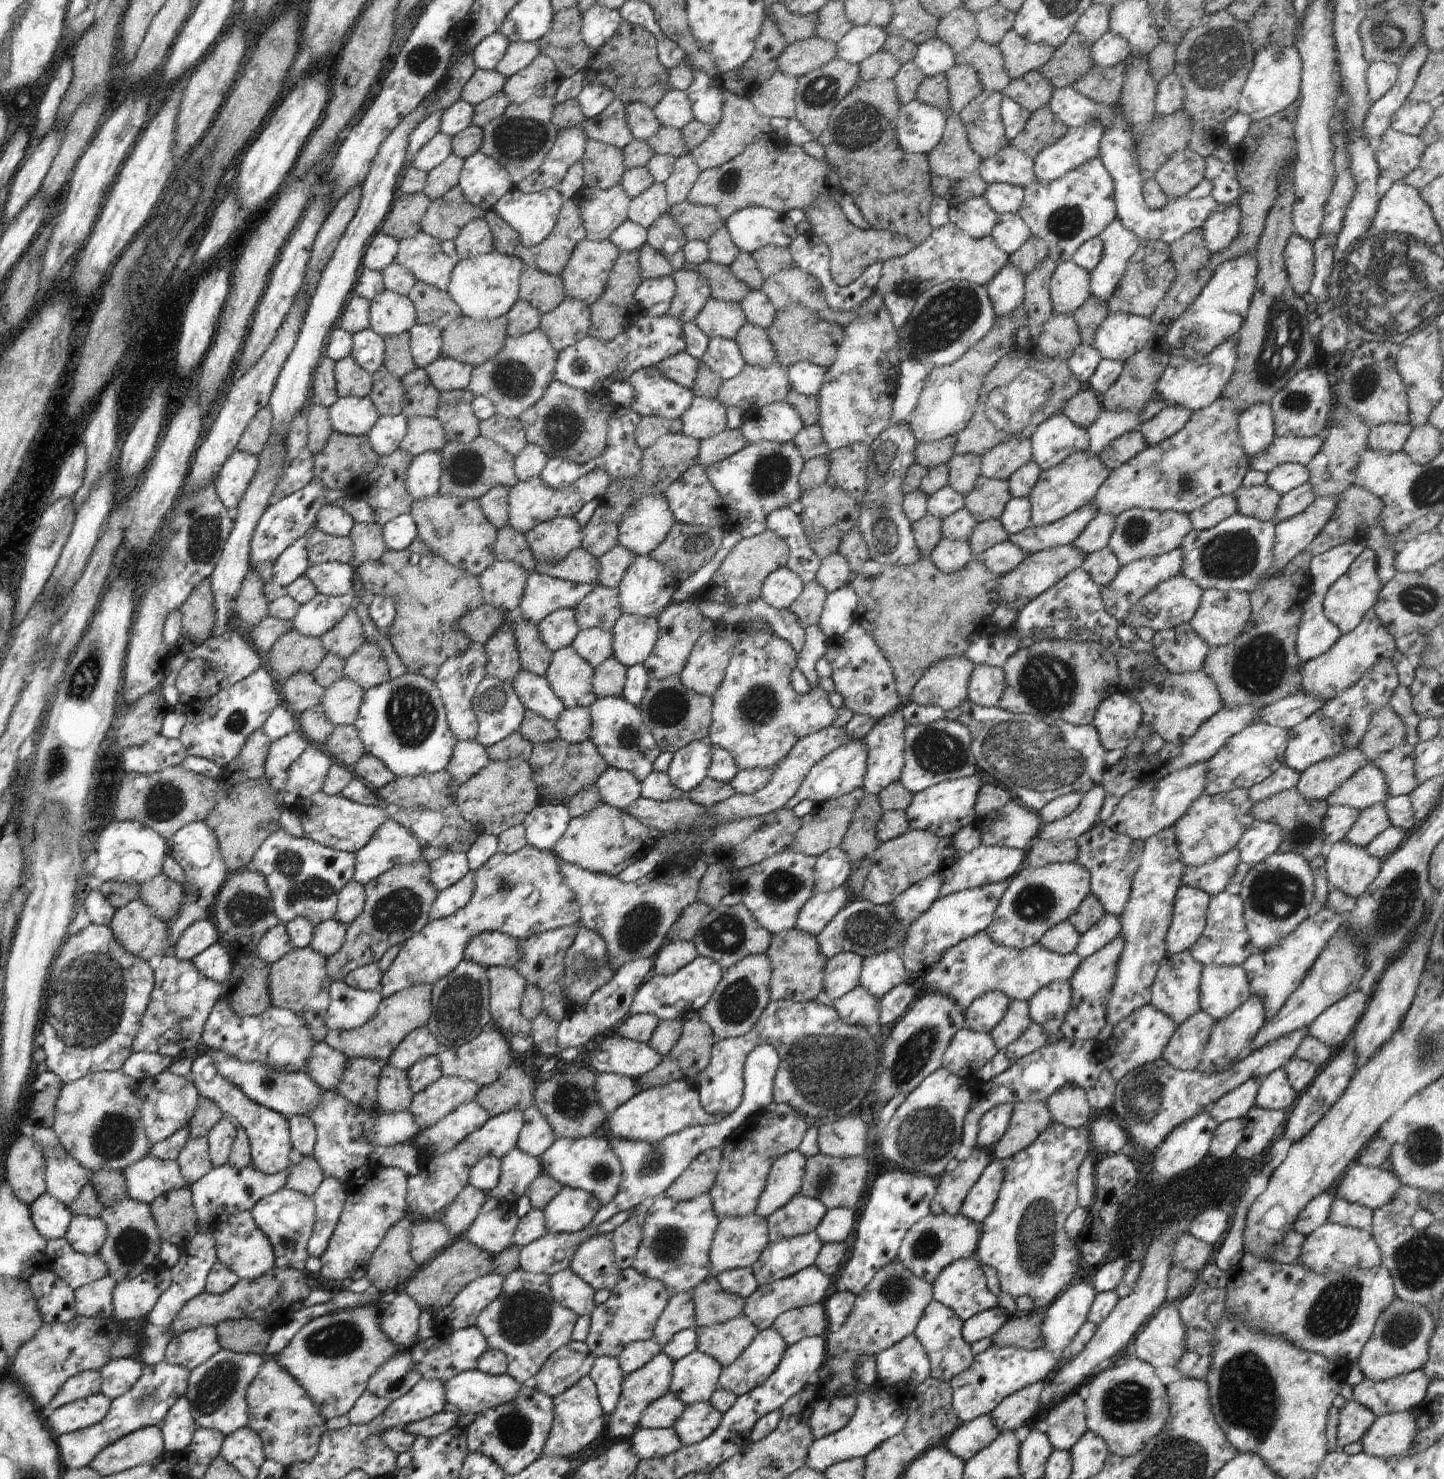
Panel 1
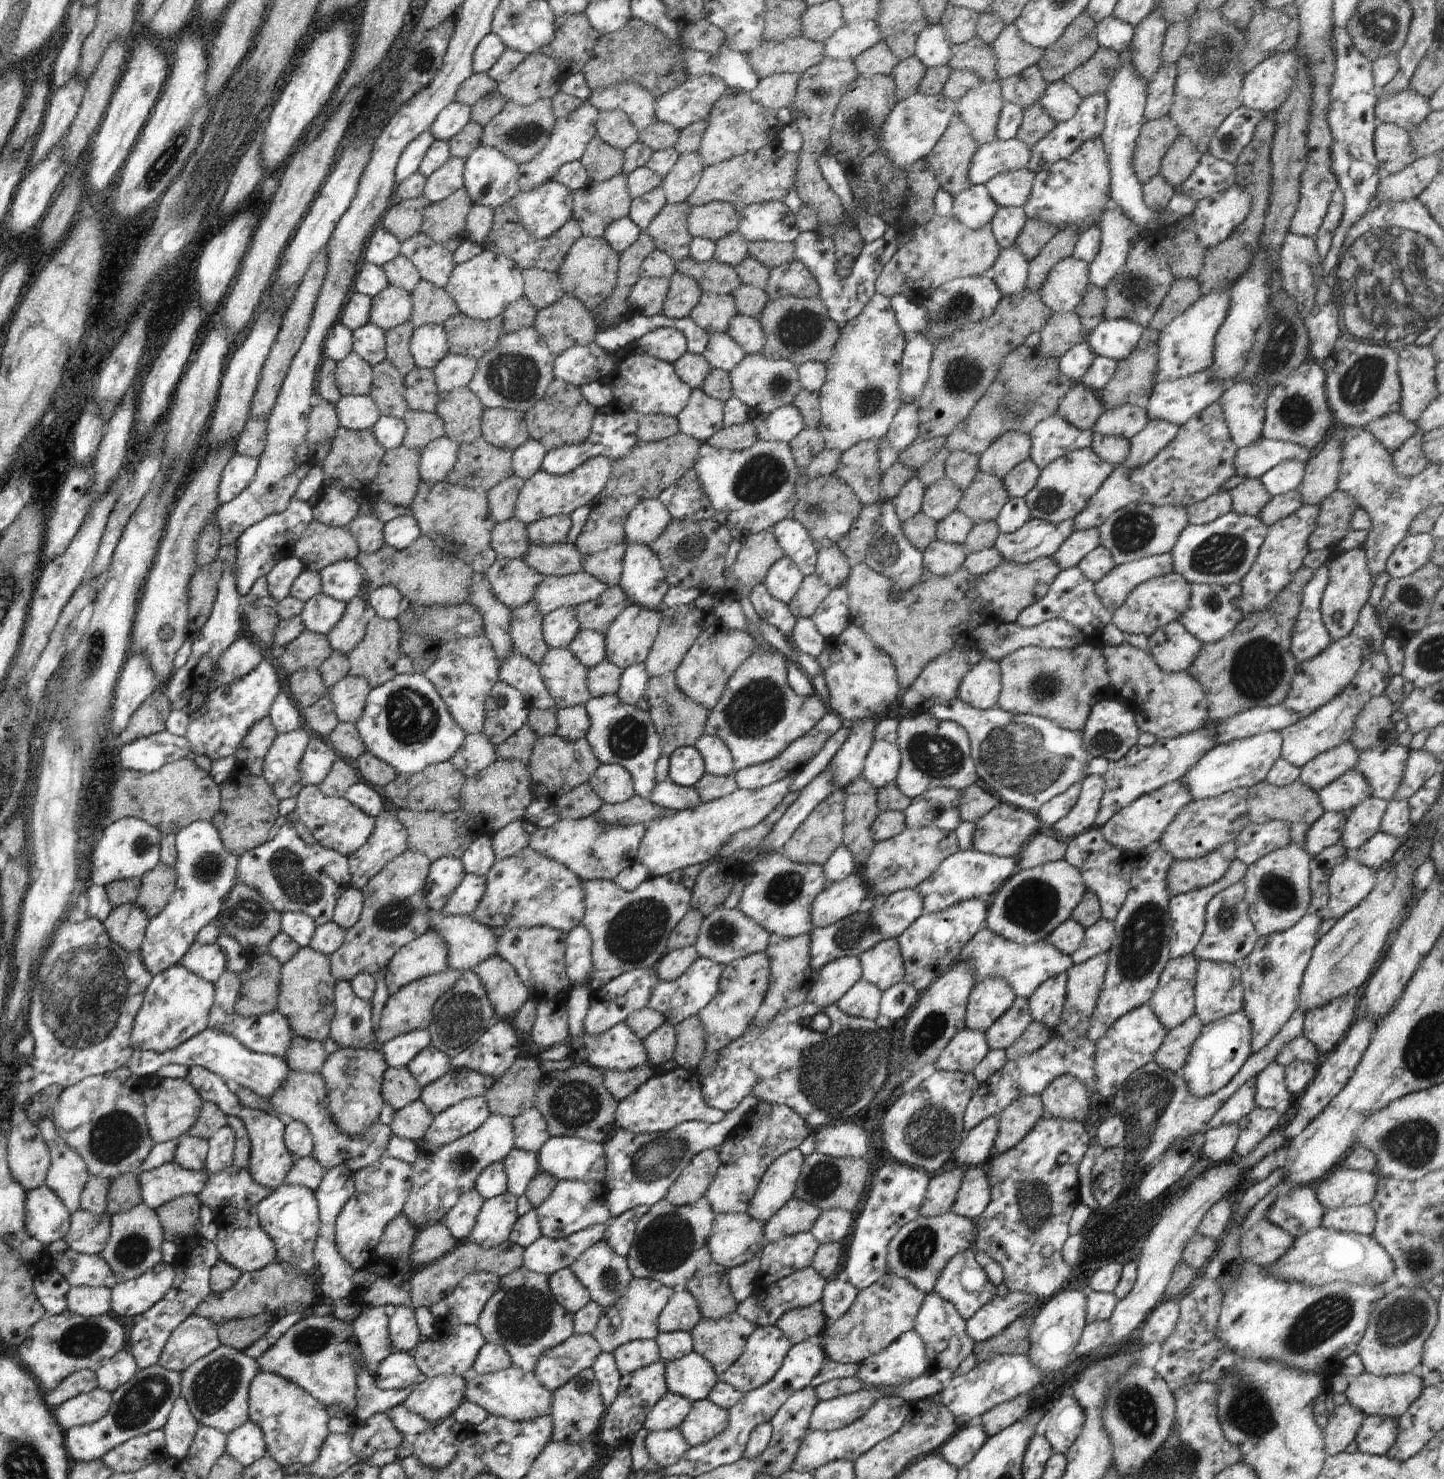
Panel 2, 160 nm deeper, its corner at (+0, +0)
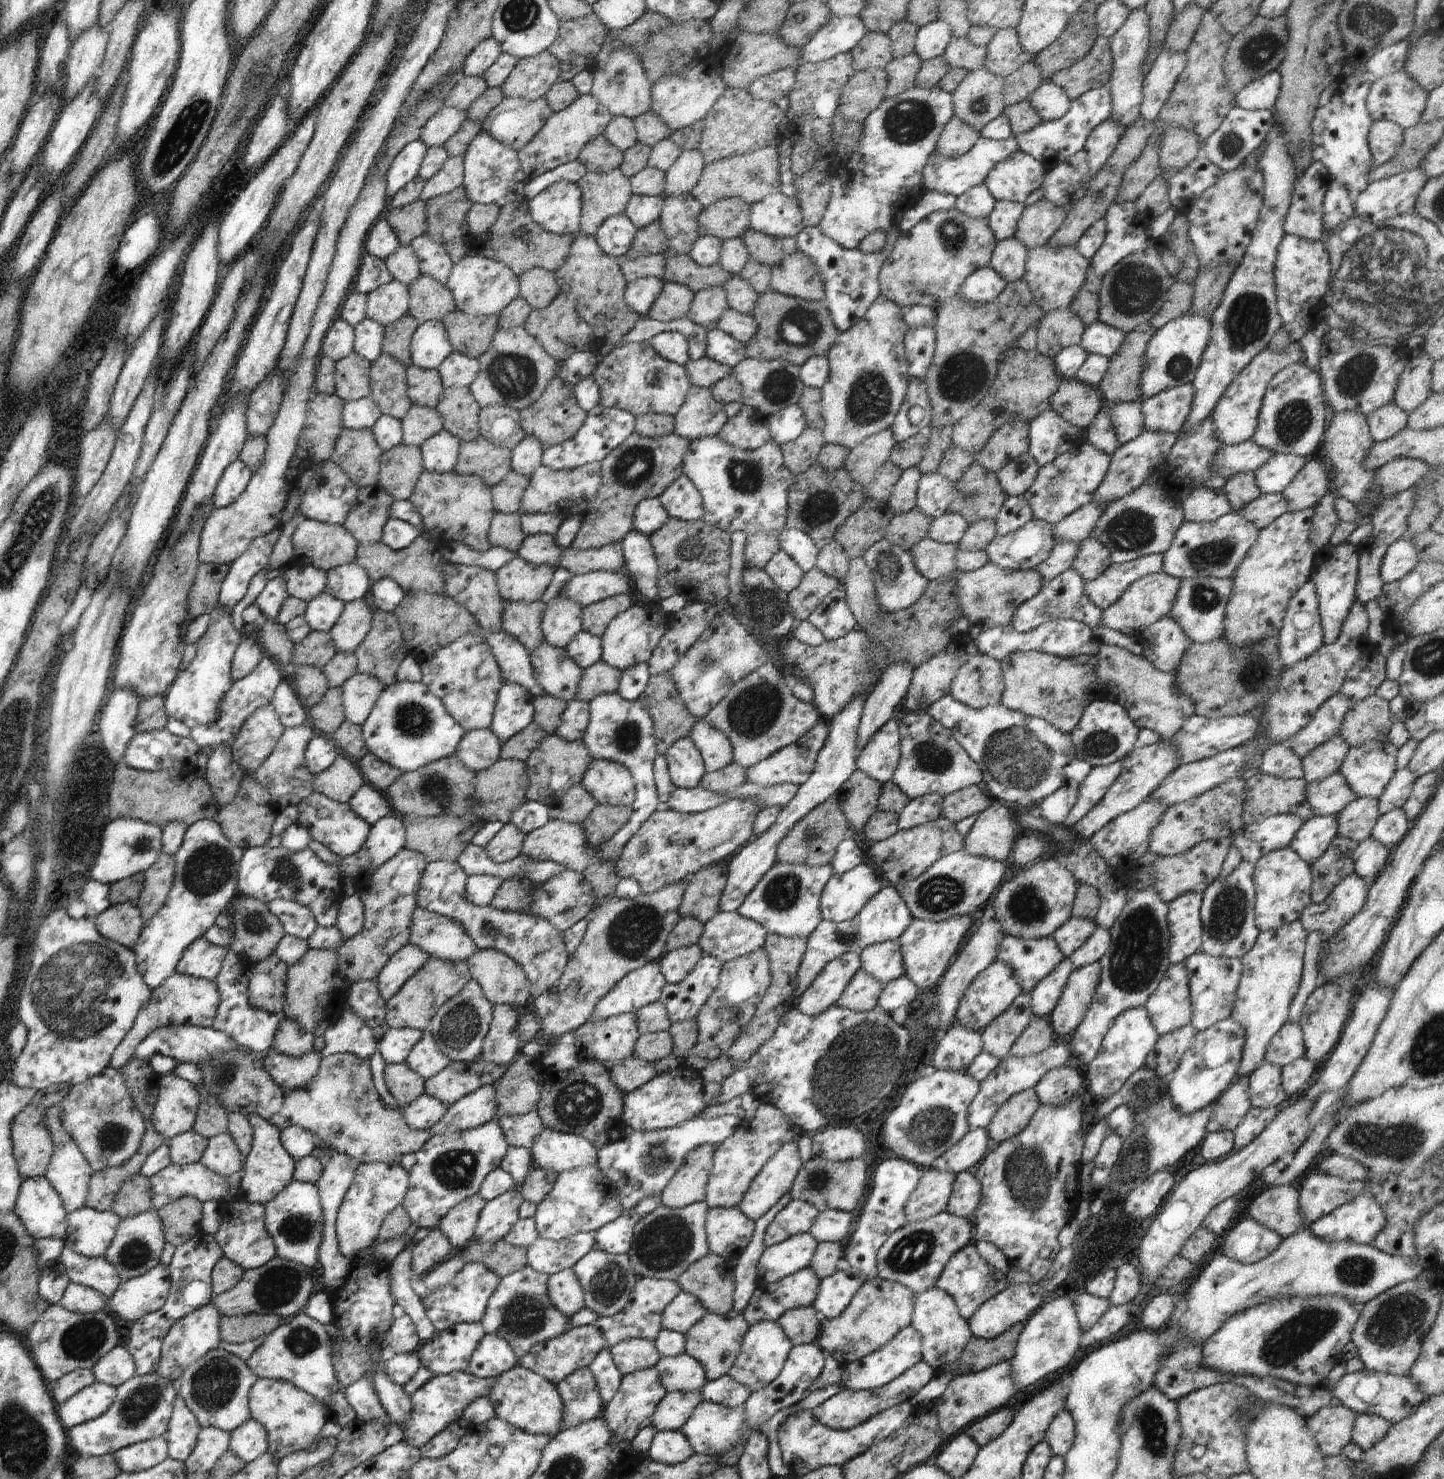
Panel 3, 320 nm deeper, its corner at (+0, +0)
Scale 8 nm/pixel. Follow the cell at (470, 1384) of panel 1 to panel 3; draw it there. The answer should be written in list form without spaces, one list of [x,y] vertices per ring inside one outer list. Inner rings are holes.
[[[516,1364],[499,1375],[488,1398],[498,1417],[527,1433],[553,1437],[563,1428],[563,1404],[557,1385],[522,1365]]]

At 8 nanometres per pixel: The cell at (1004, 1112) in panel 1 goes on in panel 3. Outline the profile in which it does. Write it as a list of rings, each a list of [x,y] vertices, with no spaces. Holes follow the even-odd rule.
[[[987,1129],[968,1131],[942,1155],[948,1166],[947,1171],[955,1175],[962,1171],[973,1171],[988,1152],[988,1137]]]

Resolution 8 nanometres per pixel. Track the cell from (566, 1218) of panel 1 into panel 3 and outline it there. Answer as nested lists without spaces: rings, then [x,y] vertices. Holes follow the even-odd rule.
[[[585,1166],[557,1176],[549,1195],[537,1204],[533,1219],[540,1237],[559,1241],[578,1233],[592,1233],[616,1220],[624,1210],[612,1180],[597,1166]]]

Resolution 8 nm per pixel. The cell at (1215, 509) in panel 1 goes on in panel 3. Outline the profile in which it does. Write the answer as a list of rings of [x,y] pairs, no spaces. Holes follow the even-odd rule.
[[[1196,487],[1181,503],[1183,517],[1195,523],[1214,522],[1222,515],[1234,512],[1222,487]]]

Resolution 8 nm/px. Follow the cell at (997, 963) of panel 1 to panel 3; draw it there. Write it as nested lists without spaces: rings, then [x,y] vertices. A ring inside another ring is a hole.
[[[1006,934],[995,960],[1012,967],[1023,990],[1030,992],[1064,957],[1052,937],[1025,939]]]

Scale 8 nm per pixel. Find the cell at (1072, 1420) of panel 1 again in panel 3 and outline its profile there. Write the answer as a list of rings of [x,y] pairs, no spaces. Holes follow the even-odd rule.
[[[1067,1409],[1060,1411],[1049,1424],[1045,1441],[1053,1455],[1063,1457],[1072,1448],[1075,1437],[1075,1424]]]

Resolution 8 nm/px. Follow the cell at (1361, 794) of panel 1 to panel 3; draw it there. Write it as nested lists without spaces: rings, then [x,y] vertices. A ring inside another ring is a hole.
[[[1339,772],[1325,779],[1306,783],[1305,795],[1316,817],[1336,816],[1343,808],[1346,808],[1347,804],[1358,798]]]

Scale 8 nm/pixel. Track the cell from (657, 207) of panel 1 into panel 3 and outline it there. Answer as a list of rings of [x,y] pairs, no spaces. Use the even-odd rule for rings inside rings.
[[[632,193],[623,212],[637,229],[644,228],[647,224],[656,222],[661,215],[665,197],[637,195]]]

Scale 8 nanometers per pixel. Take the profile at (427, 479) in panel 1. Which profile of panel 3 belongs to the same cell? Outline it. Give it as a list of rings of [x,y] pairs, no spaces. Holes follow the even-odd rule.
[[[444,428],[423,442],[419,447],[424,470],[435,473],[454,471],[459,458],[460,443],[457,436],[451,435]]]

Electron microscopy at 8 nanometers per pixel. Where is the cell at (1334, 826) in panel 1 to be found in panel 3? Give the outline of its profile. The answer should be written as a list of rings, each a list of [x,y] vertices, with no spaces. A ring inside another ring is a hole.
[[[1314,816],[1298,829],[1290,848],[1311,866],[1329,849],[1330,843],[1337,836],[1336,816]]]

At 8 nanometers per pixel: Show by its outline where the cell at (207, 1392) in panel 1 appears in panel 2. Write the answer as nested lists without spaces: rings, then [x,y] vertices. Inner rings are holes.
[[[221,1344],[210,1354],[199,1358],[181,1372],[181,1397],[186,1400],[190,1412],[200,1425],[212,1427],[228,1434],[249,1421],[249,1386],[259,1371],[259,1364],[255,1359],[246,1356],[246,1353],[242,1351]]]

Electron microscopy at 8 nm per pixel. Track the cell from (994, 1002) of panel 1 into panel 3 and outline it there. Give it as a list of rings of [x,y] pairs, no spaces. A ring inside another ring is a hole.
[[[995,960],[989,964],[966,989],[965,995],[960,999],[956,1011],[956,1024],[978,1032],[984,1030],[997,1016],[1000,1016],[1024,990],[1012,967],[1006,963]]]

